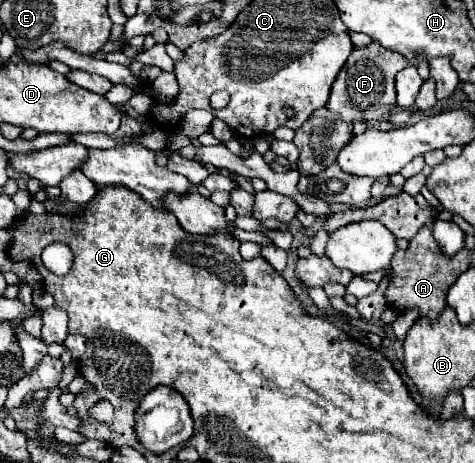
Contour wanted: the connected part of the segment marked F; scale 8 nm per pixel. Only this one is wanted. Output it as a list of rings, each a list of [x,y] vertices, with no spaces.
[[[374,41],[364,49],[354,49],[332,85],[326,109],[338,113],[346,123],[356,123],[356,121],[372,123],[388,119],[392,115],[390,111],[396,107],[394,77],[404,67],[406,63],[404,57],[400,57],[400,53],[388,51]]]

